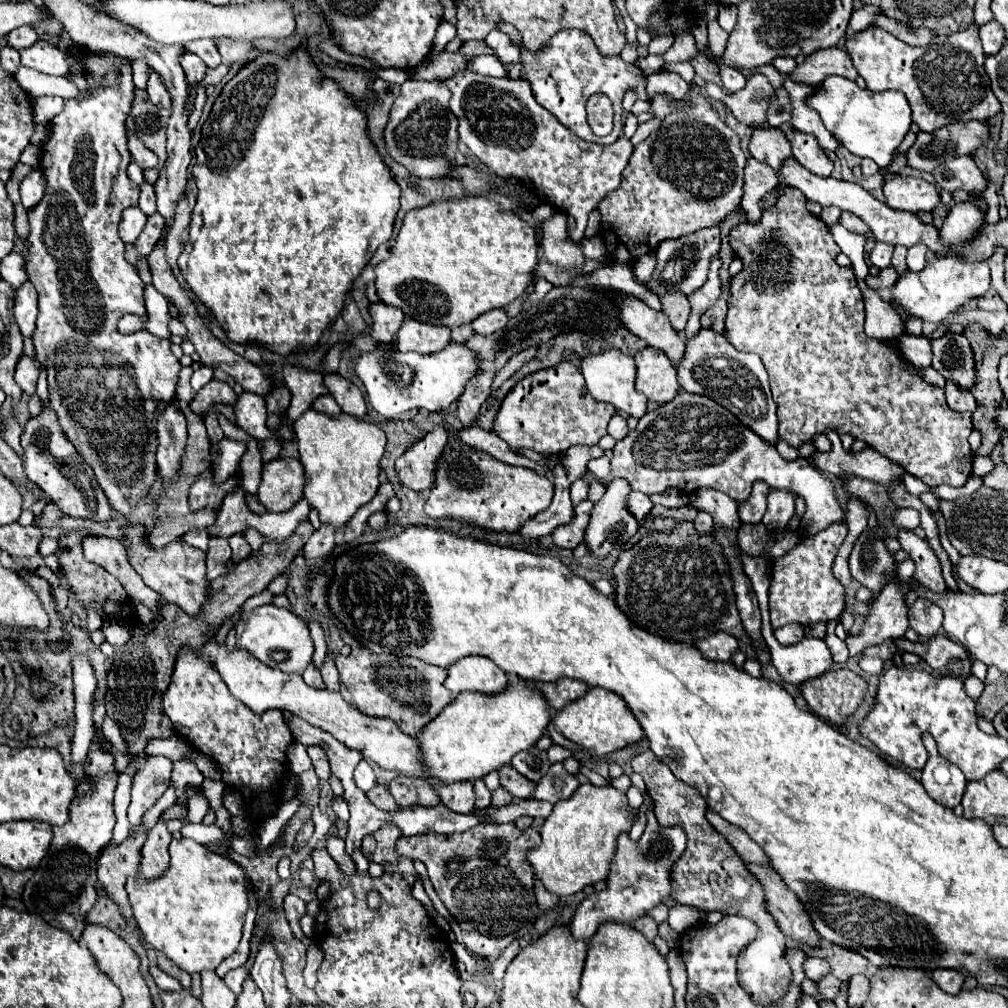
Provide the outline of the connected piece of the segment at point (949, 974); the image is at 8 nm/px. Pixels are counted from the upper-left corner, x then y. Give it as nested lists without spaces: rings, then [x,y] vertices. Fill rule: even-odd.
[[[936,969],[932,973],[932,979],[946,993],[958,993],[962,989],[962,983],[964,983],[964,977],[952,969]]]

